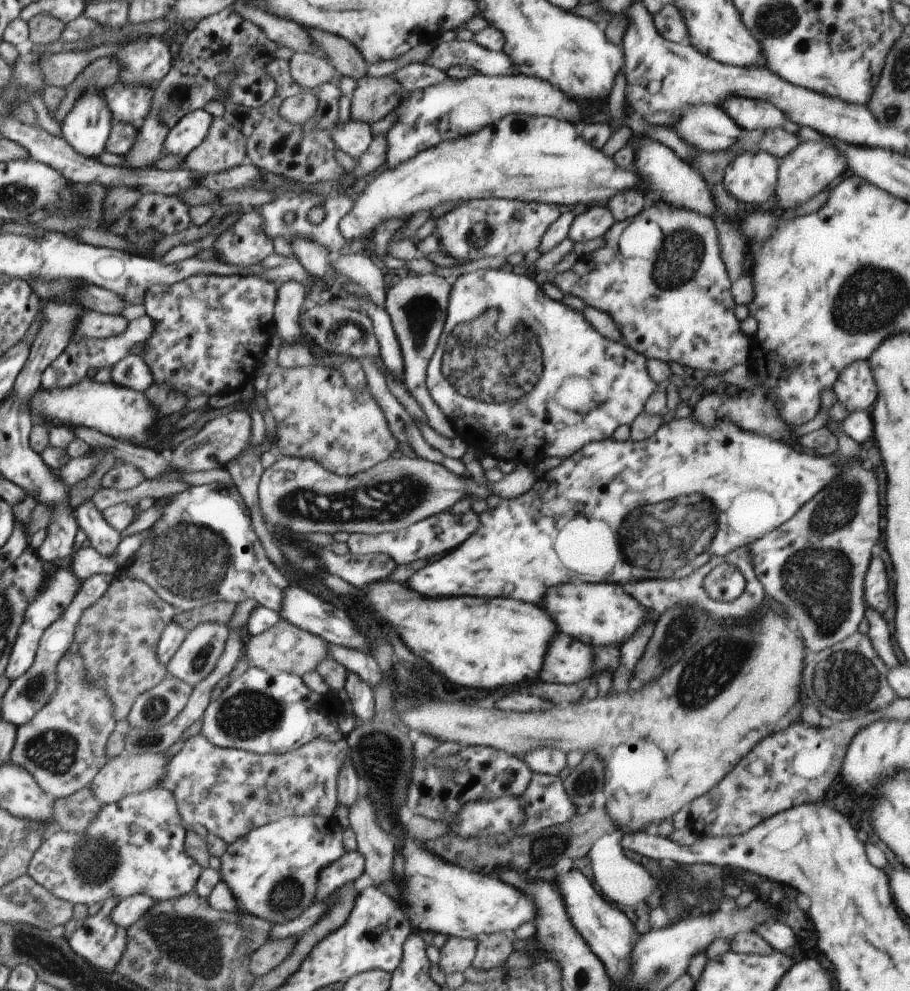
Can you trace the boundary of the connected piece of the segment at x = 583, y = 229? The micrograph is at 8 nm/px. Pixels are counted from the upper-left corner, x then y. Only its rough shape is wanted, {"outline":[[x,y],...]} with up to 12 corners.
{"outline":[[592,205],[569,228],[574,243],[603,237],[616,222],[609,207]]}

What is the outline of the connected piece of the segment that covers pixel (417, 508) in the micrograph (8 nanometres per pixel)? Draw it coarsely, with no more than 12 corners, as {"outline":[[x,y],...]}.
{"outline":[[306,457],[263,470],[266,522],[396,532],[470,496],[513,499],[536,464],[488,486],[422,457],[356,476]]}

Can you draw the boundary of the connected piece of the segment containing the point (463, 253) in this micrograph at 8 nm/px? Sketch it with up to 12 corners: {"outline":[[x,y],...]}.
{"outline":[[492,196],[438,218],[442,252],[468,262],[537,251],[555,204]]}

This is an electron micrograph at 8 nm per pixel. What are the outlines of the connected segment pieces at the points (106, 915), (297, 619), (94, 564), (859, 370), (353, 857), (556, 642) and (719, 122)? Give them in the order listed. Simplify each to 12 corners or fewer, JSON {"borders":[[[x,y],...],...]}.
{"borders":[[[108,899],[67,940],[102,973],[115,972],[127,930],[111,921]],[[290,583],[282,619],[330,645],[371,647],[348,612]],[[151,528],[118,543],[113,555],[94,547],[73,554],[70,570],[86,580],[119,575],[119,568],[149,539]],[[866,359],[844,367],[832,388],[850,413],[878,396]],[[344,853],[320,871],[316,901],[365,872],[365,858]],[[558,631],[540,678],[585,685],[594,676],[587,644]],[[718,106],[688,108],[673,124],[698,151],[732,147],[742,130]]]}

